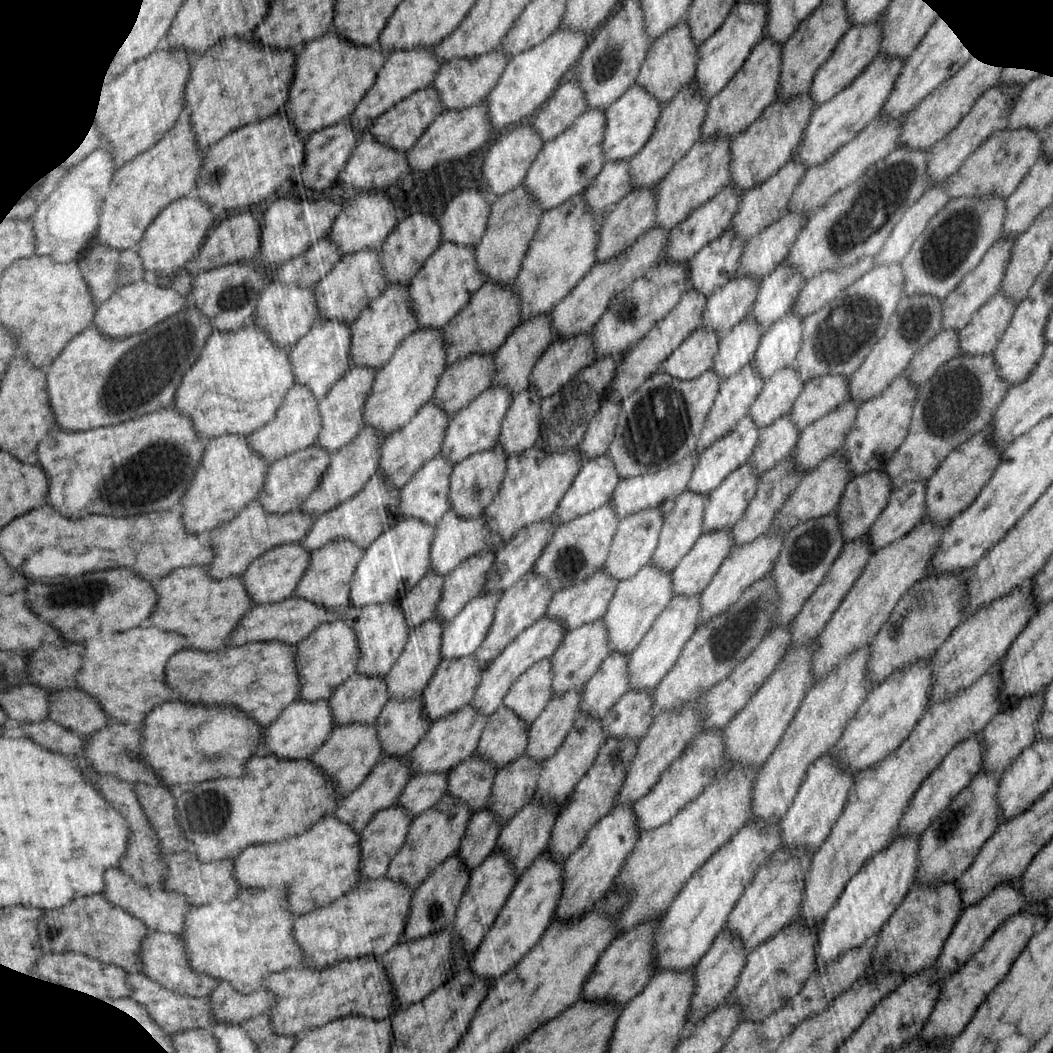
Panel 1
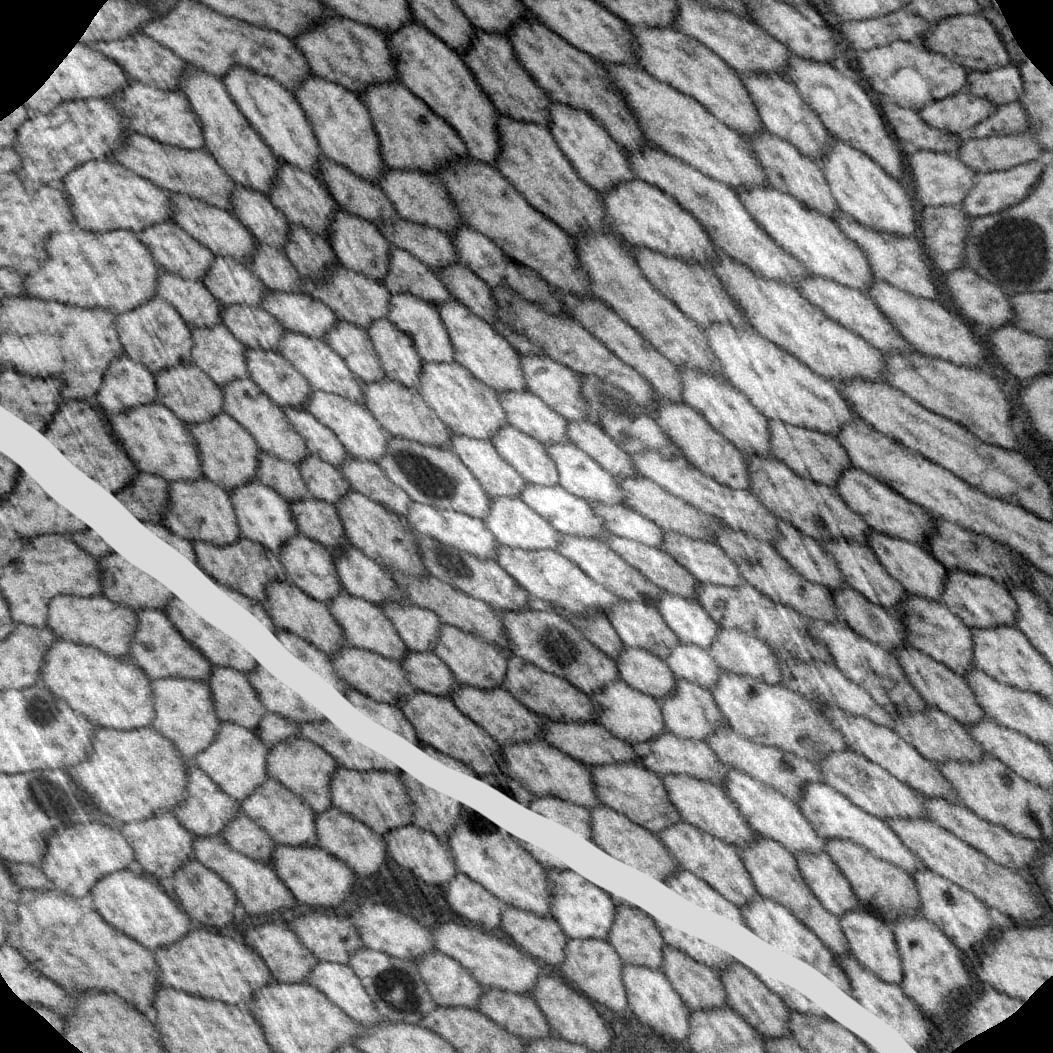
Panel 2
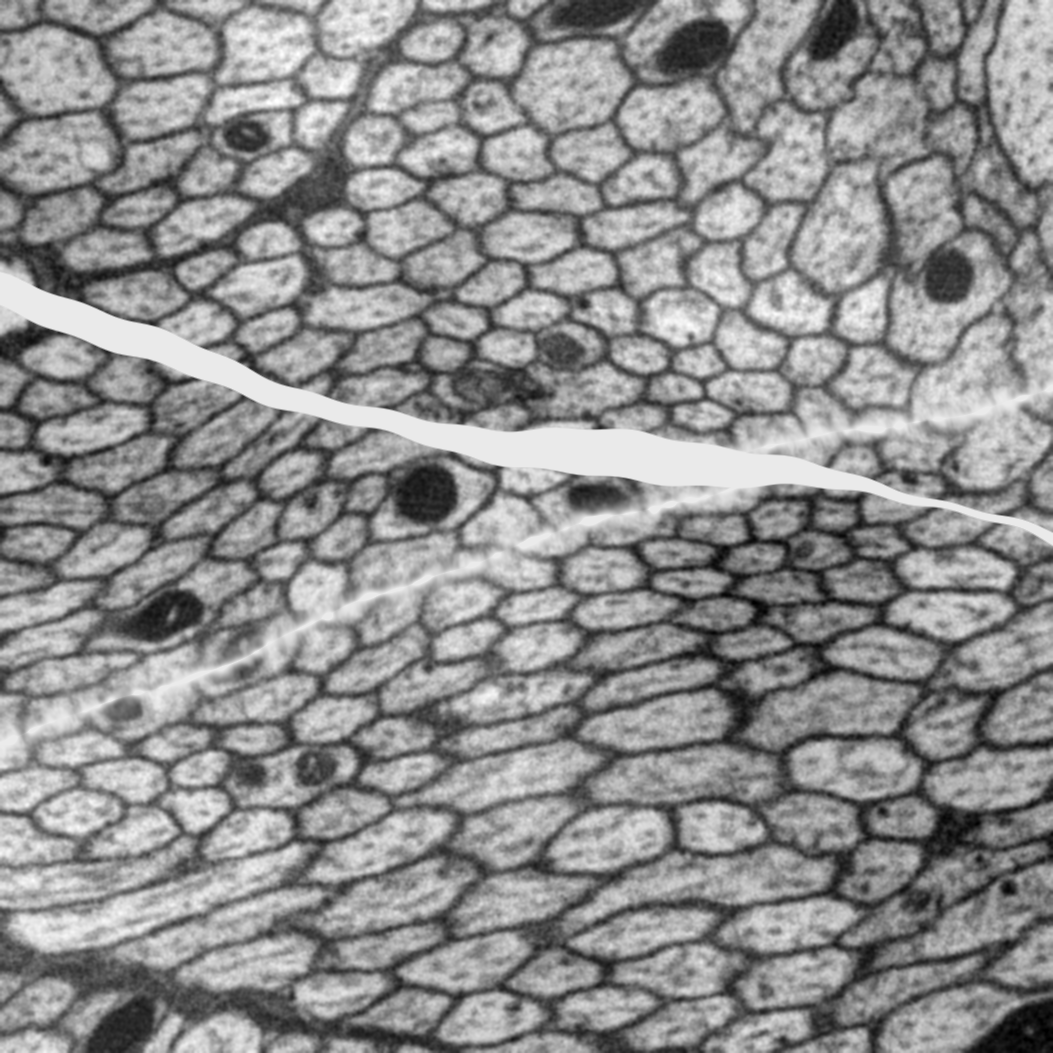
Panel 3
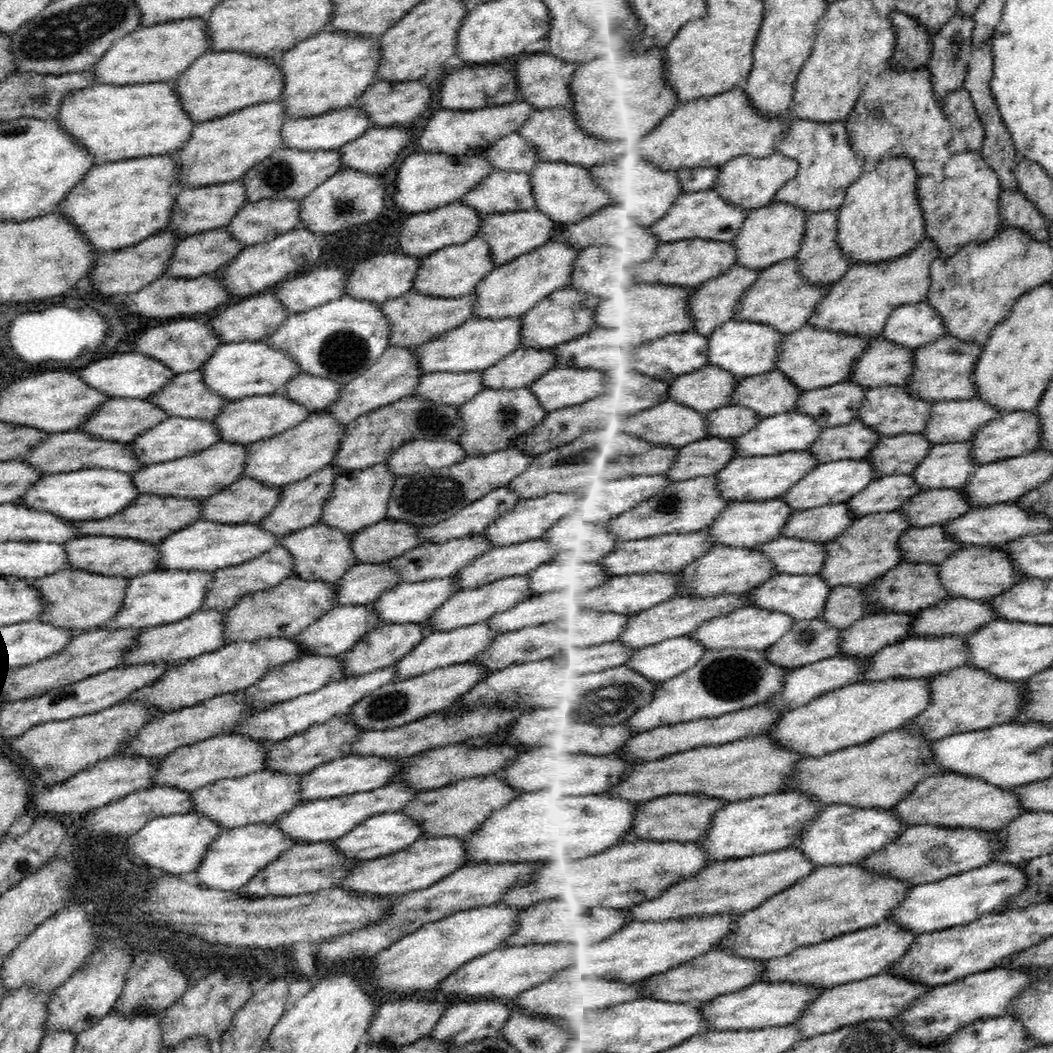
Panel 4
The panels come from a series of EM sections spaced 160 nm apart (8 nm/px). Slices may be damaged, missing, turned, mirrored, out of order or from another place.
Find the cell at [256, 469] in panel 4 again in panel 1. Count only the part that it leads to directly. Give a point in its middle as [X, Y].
[690, 184]

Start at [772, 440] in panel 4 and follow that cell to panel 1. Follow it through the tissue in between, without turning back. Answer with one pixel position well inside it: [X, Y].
[462, 636]

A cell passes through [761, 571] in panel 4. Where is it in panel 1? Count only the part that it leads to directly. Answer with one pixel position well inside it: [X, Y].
[638, 600]

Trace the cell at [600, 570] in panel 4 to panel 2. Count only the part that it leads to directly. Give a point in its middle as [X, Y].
[566, 513]

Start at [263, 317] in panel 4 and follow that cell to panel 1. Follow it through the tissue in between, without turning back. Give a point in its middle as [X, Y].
[568, 103]

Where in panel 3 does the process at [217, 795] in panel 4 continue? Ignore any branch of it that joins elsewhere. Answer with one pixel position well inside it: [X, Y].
[137, 781]

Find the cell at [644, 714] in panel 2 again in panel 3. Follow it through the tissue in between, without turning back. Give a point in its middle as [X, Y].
[293, 472]

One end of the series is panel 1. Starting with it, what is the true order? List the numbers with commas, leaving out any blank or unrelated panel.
1, 3, 2, 4

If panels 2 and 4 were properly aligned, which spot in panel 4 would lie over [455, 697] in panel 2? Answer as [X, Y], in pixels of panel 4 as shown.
[446, 385]

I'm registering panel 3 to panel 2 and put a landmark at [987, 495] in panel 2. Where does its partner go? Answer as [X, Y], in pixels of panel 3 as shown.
[244, 899]

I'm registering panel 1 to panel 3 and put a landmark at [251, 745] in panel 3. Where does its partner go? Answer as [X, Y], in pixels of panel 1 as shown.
[912, 396]

